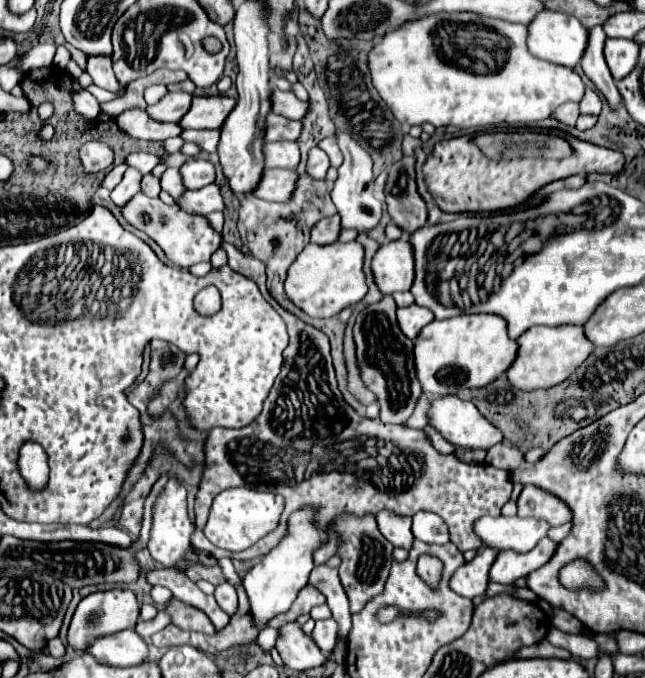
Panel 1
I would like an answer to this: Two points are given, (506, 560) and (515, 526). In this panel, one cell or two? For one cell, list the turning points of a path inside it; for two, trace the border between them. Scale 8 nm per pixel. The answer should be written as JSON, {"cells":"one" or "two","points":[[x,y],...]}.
{"cells":"two","points":[[500,550],[514,549],[519,553],[526,553],[533,549],[543,537],[548,536]]}

